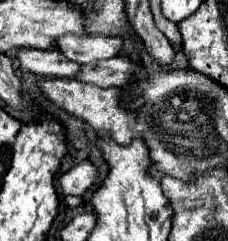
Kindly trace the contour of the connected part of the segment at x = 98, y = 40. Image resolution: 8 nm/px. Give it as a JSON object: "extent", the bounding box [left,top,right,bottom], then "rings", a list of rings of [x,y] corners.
{"extent":[56,35,124,63],"rings":[[[64,35],[56,41],[56,47],[76,63],[94,63],[102,59],[116,57],[122,47],[124,39],[120,37],[104,37],[104,35],[88,35],[88,37],[78,37],[78,35]]]}

